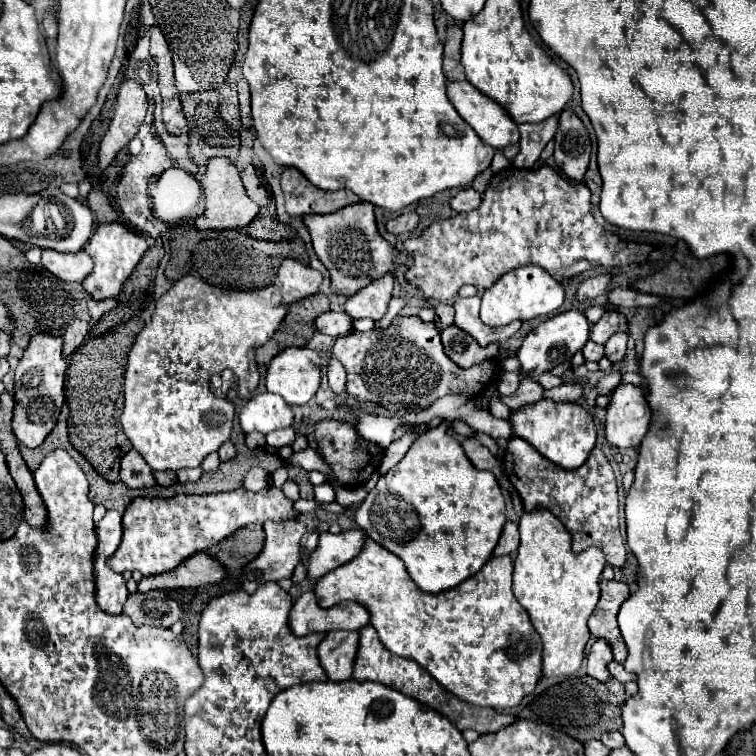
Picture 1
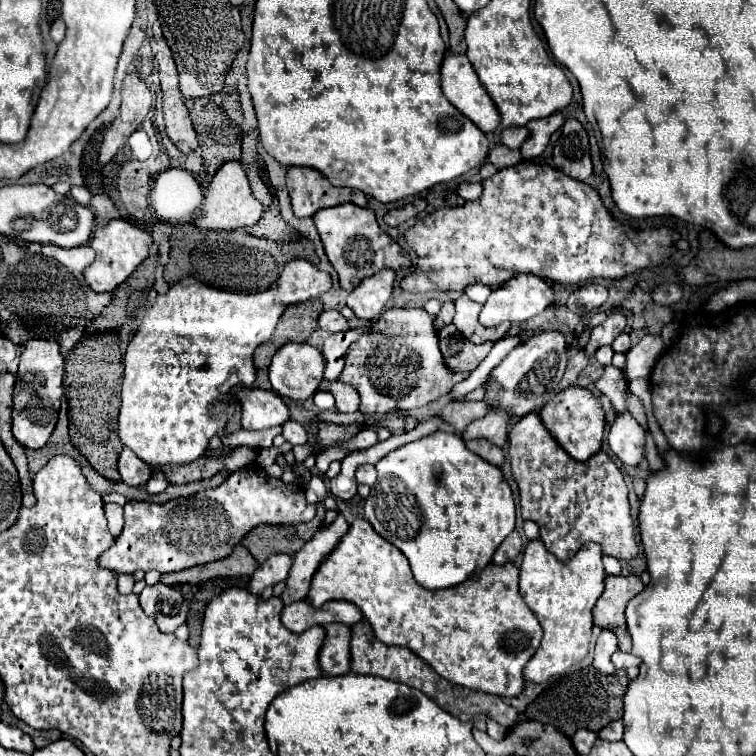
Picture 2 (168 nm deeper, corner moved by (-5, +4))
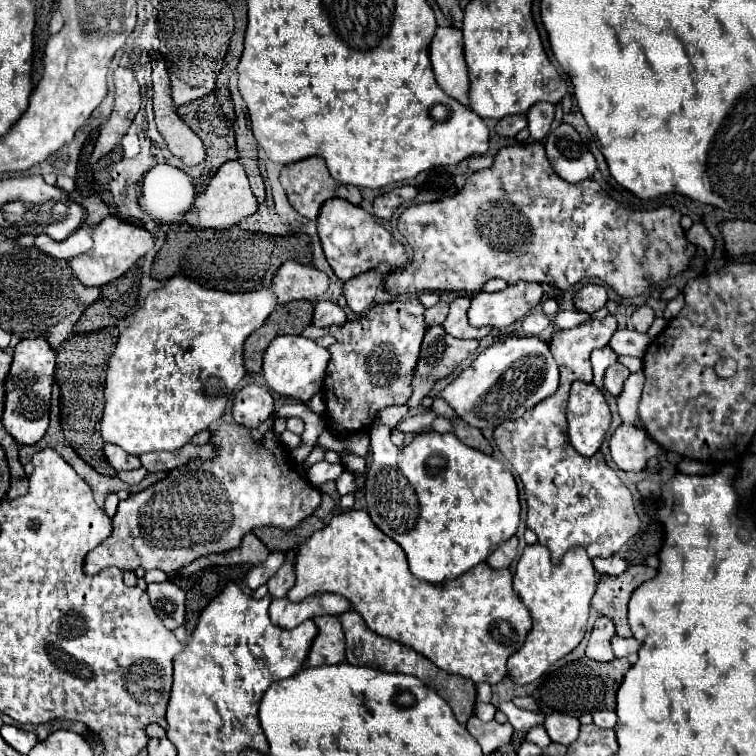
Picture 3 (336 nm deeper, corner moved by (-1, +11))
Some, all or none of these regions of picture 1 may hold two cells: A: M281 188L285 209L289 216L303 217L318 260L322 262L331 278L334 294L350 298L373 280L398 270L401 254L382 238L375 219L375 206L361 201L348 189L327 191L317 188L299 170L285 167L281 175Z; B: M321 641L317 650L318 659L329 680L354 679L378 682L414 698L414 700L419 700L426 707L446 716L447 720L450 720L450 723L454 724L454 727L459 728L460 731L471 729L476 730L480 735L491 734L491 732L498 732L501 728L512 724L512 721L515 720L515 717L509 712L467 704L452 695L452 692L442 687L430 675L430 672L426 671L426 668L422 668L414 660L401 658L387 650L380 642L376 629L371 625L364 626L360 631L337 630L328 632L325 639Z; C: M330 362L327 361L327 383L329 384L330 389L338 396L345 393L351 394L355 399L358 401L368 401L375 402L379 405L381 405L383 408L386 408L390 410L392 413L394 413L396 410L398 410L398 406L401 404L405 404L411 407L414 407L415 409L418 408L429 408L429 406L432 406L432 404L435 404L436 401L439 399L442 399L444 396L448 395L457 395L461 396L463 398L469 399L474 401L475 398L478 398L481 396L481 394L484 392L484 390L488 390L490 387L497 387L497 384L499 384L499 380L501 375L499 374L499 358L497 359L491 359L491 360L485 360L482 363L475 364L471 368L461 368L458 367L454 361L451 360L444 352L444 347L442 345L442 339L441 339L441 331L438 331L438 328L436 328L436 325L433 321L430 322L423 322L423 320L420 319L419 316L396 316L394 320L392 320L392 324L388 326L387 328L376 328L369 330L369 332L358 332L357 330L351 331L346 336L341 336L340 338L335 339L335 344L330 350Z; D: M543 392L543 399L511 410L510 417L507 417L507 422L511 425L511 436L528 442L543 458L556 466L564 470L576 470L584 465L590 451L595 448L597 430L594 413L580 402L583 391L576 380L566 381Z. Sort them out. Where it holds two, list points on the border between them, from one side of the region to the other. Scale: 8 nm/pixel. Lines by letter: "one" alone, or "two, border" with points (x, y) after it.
A: two, border (361, 201), (351, 203), (331, 213), (306, 213), (302, 216)
B: two, border (359, 631), (358, 647), (351, 674), (352, 678)
C: two, border (330, 356), (334, 356), (345, 369), (346, 379), (344, 386), (347, 391)
D: two, border (544, 398), (546, 397), (557, 402), (579, 402)

